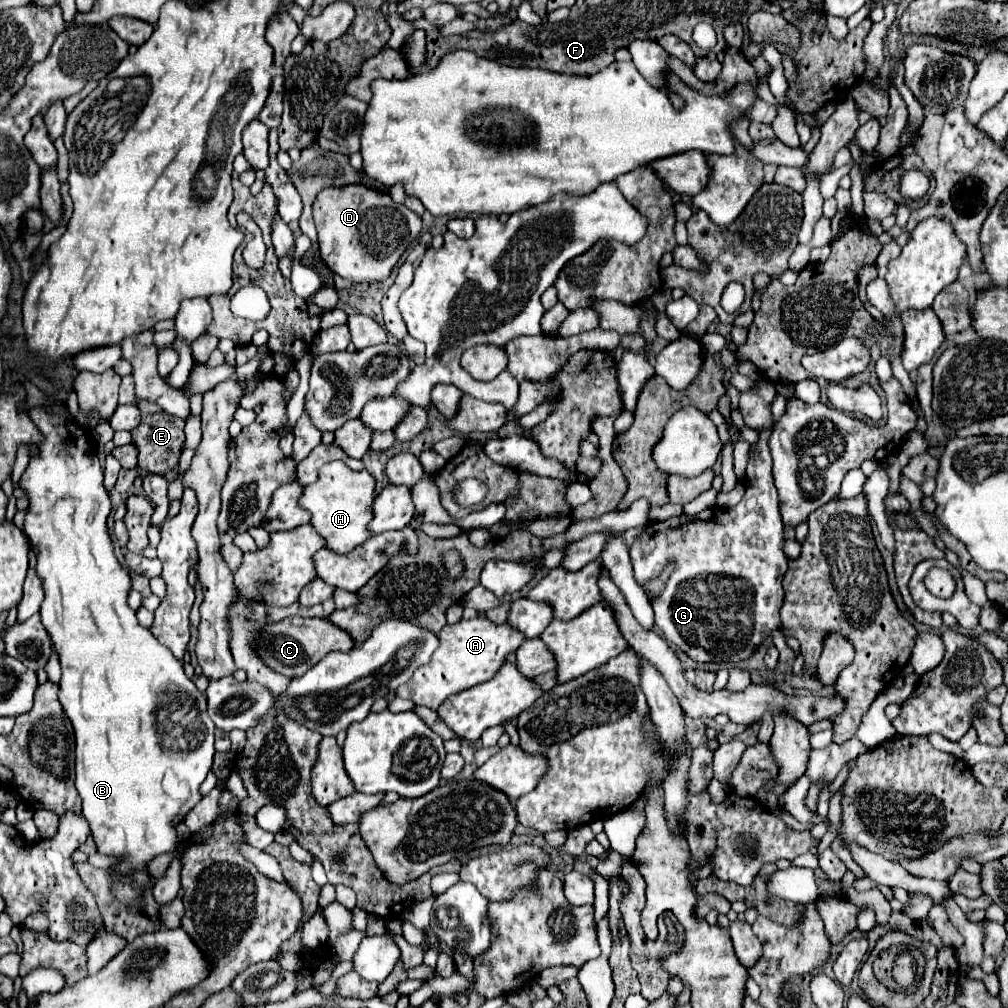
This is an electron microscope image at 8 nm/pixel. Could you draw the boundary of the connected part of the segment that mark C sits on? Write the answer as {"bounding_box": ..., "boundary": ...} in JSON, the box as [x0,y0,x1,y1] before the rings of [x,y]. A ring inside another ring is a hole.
{"bounding_box":[256,616,354,678],"boundary":[[[290,616],[280,622],[270,622],[264,632],[260,632],[256,644],[256,654],[268,664],[268,668],[274,668],[274,672],[284,674],[288,678],[304,676],[314,664],[318,664],[328,652],[340,650],[348,652],[354,648],[354,642],[350,636],[336,628],[328,618],[302,618],[302,616]]]}

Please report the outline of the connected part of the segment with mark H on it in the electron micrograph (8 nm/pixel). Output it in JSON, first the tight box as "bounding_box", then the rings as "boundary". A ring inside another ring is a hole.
{"bounding_box":[298,460,376,554],"boundary":[[[338,460],[320,468],[320,478],[314,484],[304,486],[298,504],[312,514],[310,524],[324,538],[328,550],[336,554],[346,554],[370,538],[368,524],[372,520],[374,486],[376,480],[366,470],[354,472]]]}

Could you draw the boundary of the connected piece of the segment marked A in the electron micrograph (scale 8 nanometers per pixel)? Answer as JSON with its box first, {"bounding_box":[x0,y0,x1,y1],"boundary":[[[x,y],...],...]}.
{"bounding_box":[396,616,524,710],"boundary":[[[478,616],[474,620],[460,620],[452,626],[446,624],[438,632],[438,640],[440,646],[432,654],[432,660],[426,666],[416,668],[408,684],[402,684],[396,690],[398,698],[408,698],[416,706],[428,706],[436,710],[448,696],[490,680],[500,670],[506,656],[518,650],[518,646],[524,642],[524,636],[520,636],[520,632],[512,630],[508,624],[496,626],[488,618]]]}

